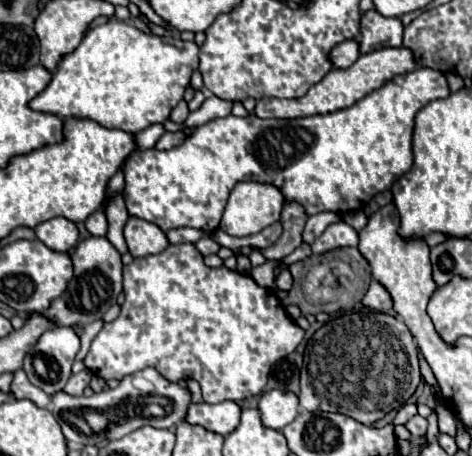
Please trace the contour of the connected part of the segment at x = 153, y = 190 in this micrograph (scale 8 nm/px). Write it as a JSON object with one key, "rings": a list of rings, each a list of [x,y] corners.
{"rings":[[[417,68],[413,72],[395,76],[379,90],[367,94],[363,100],[355,102],[349,108],[307,118],[259,118],[249,114],[237,118],[233,114],[225,118],[211,120],[193,130],[181,146],[175,146],[167,152],[149,148],[135,150],[127,156],[123,164],[125,174],[125,202],[131,216],[143,218],[157,224],[163,232],[171,228],[191,226],[201,228],[207,234],[213,234],[223,216],[227,196],[237,182],[255,180],[271,184],[287,196],[287,202],[297,202],[305,208],[307,216],[315,212],[358,211],[379,192],[389,190],[391,184],[401,178],[413,166],[413,120],[415,114],[427,106],[431,100],[445,98],[449,94],[447,80],[441,72],[431,68]]]}

